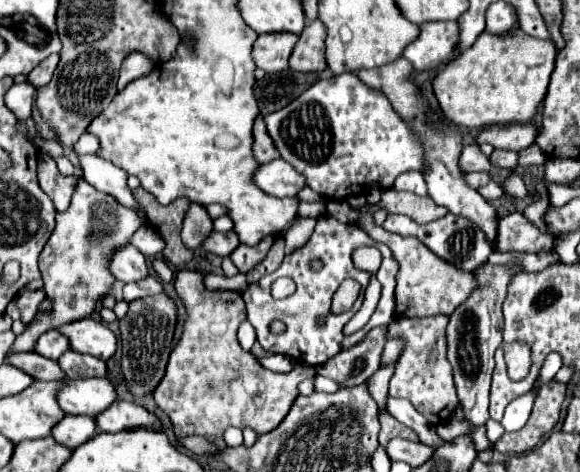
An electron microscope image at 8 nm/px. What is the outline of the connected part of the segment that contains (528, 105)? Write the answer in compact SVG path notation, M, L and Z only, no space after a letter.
M521 30L495 36L483 32L447 70L433 80L433 92L445 118L451 124L467 128L527 124L543 102L553 72L553 42L531 38Z

